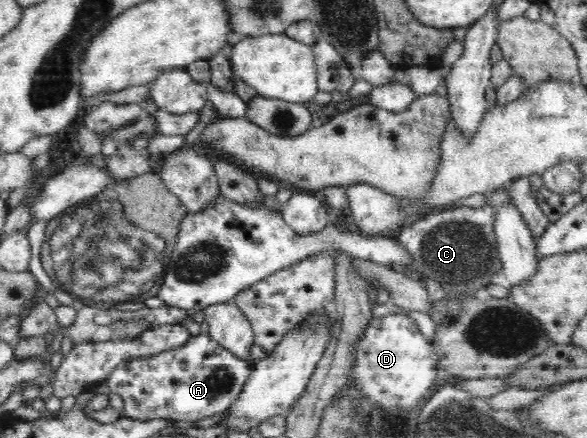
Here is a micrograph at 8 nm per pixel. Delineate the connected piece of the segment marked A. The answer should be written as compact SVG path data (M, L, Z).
M202 332L191 335L191 342L183 346L183 350L171 350L171 354L155 354L155 358L143 358L143 362L127 362L127 366L119 366L119 370L111 371L111 378L104 382L110 392L119 394L123 400L122 416L140 421L155 419L197 421L233 406L243 390L243 385L250 377L252 362L241 359L230 350L223 348L209 334Z

